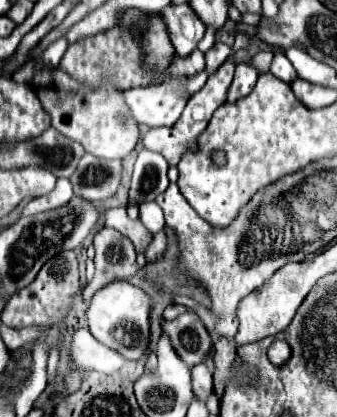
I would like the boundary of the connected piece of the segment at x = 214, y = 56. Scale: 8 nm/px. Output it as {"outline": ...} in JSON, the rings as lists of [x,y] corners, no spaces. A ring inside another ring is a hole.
{"outline":[[[217,40],[215,46],[205,54],[205,60],[207,60],[207,68],[205,70],[215,72],[229,58],[229,54],[231,54],[231,48],[227,44],[223,44],[223,42]]]}

